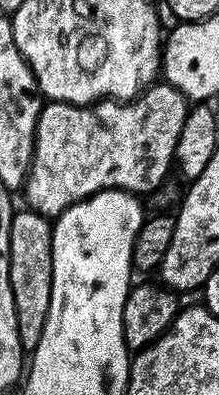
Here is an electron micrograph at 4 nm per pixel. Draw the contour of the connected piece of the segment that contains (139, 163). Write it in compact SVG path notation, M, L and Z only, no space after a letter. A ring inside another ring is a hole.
M164 80L154 81L152 86L142 90L140 95L132 100L101 100L92 108L89 106L76 106L70 102L50 102L46 101L39 112L39 120L35 128L33 159L30 162L29 175L25 177L23 195L27 201L28 209L36 210L38 215L49 217L49 220L56 219L57 215L63 213L67 208L71 208L76 202L81 202L85 198L90 198L93 194L98 194L101 190L127 190L131 194L145 196L148 190L153 190L165 177L175 162L177 152L177 141L179 132L183 132L183 120L187 117L191 109L190 103L175 88L171 88Z

